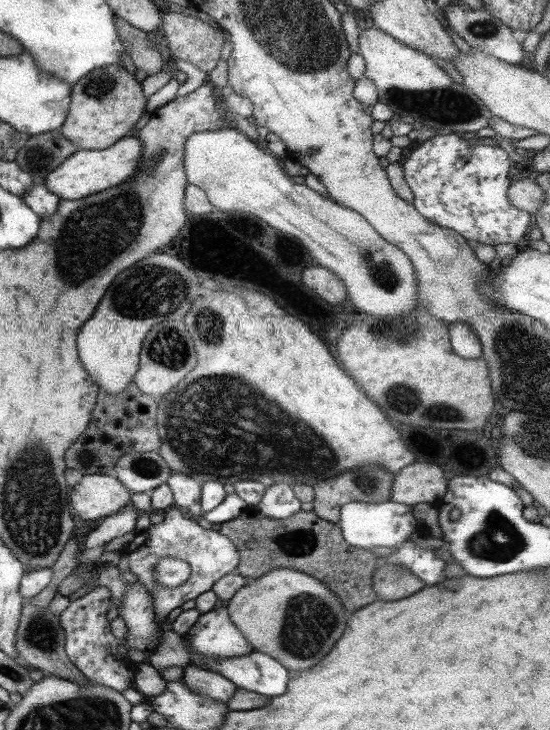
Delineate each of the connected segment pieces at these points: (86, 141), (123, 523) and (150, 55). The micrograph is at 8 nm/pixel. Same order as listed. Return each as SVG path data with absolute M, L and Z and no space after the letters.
M108 64L86 72L70 87L68 113L60 126L61 134L78 149L104 149L115 144L145 119L146 98L134 75L121 64Z
M129 505L125 506L117 514L105 517L87 535L84 548L101 546L113 540L113 538L117 538L117 536L123 536L126 532L131 532L134 530L134 523L138 516L140 516L139 512Z
M116 15L113 16L113 27L124 52L130 56L136 68L143 70L147 77L162 70L163 61L159 51L148 41L145 32L130 26Z

